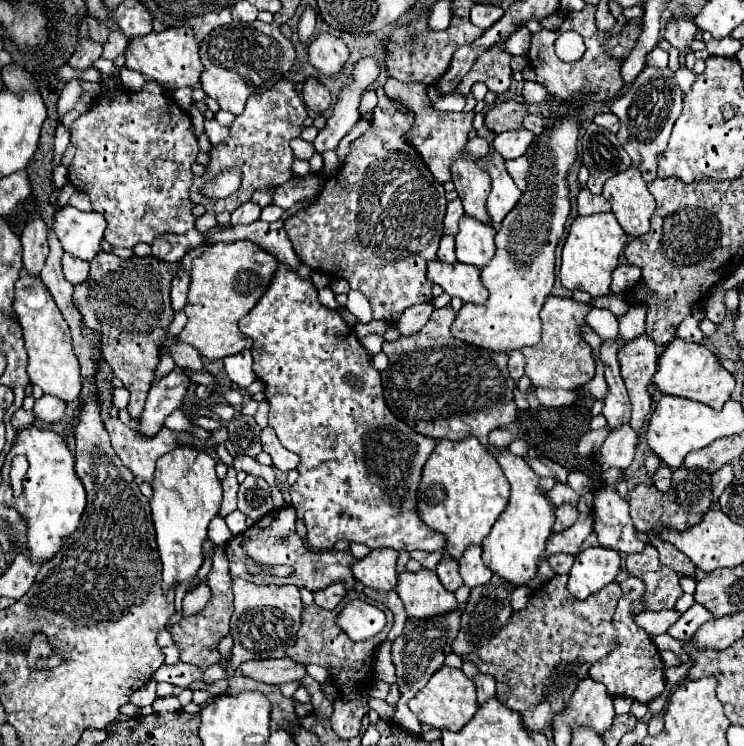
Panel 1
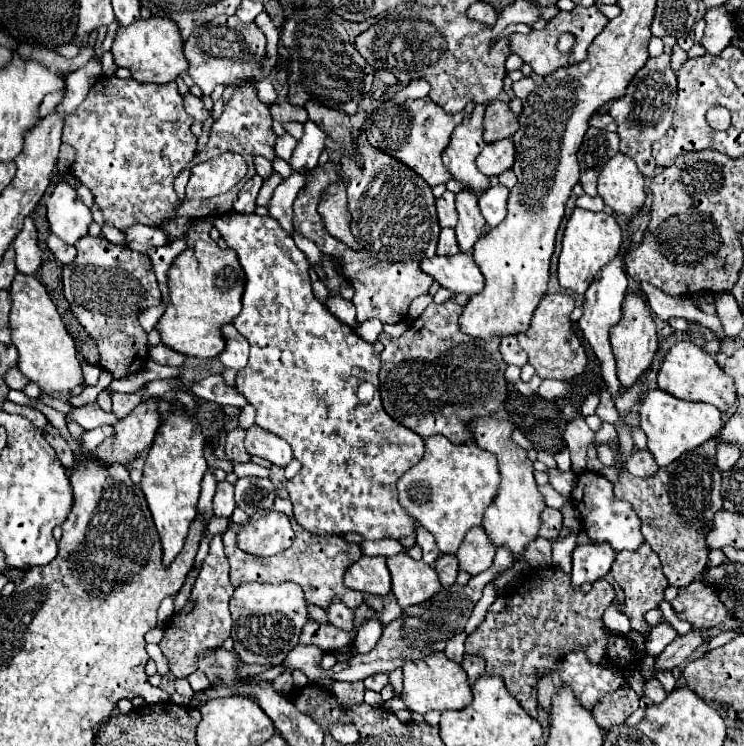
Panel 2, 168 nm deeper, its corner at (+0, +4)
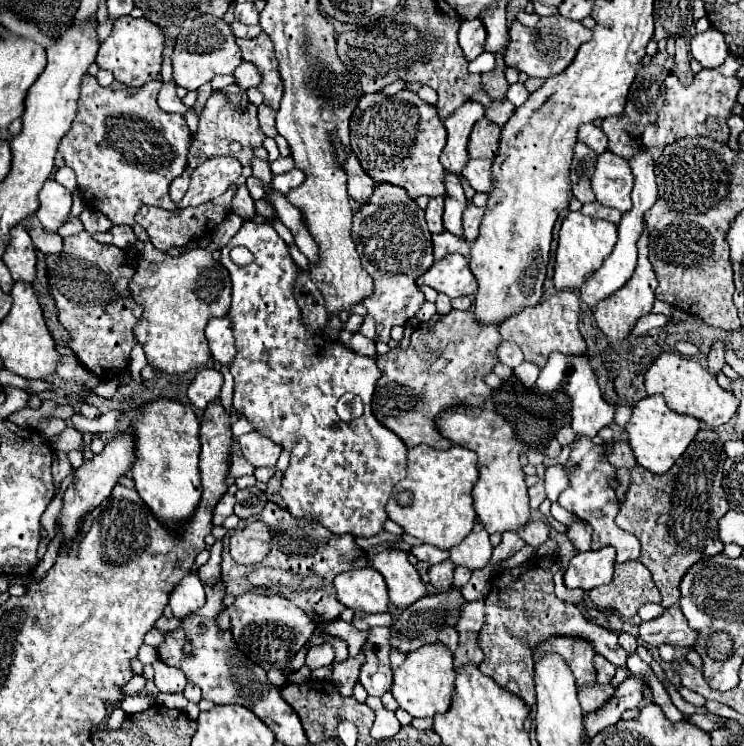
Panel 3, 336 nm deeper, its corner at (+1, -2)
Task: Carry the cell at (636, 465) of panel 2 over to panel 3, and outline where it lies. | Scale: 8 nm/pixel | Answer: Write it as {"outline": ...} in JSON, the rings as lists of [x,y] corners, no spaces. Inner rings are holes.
{"outline":[[[618,441],[614,443],[614,451],[608,455],[608,461],[614,465],[614,467],[626,467],[626,469],[632,469],[636,467],[636,457],[632,455],[632,449],[628,447],[628,443],[624,441]]]}

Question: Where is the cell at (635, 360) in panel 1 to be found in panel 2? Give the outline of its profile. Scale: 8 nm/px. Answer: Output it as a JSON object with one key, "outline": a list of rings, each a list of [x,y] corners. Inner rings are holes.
{"outline":[[[627,293],[625,301],[621,305],[621,313],[623,315],[617,321],[617,325],[613,325],[609,329],[609,339],[611,339],[613,355],[617,361],[617,377],[619,377],[621,385],[631,387],[637,381],[637,377],[649,367],[649,363],[657,351],[657,333],[655,333],[651,309],[647,307],[641,293]]]}

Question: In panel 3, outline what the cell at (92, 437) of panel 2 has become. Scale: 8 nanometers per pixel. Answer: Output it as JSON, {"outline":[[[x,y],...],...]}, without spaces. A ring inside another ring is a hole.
{"outline":[[[68,427],[66,431],[62,431],[62,435],[58,435],[58,437],[54,437],[52,441],[52,447],[54,449],[58,449],[58,451],[64,451],[64,453],[70,453],[70,451],[86,451],[86,443],[84,443],[84,437],[82,437],[82,433],[80,431],[76,431],[76,429],[72,429],[72,427]]]}

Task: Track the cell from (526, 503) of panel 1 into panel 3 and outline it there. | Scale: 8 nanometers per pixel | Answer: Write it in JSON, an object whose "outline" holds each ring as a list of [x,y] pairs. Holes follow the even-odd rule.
{"outline":[[[452,407],[438,419],[438,429],[452,443],[466,447],[478,453],[480,479],[474,485],[474,509],[478,513],[480,523],[486,527],[490,535],[504,531],[518,531],[530,521],[530,497],[524,481],[524,471],[518,461],[522,453],[522,443],[516,439],[510,423],[488,409],[480,407]]]}

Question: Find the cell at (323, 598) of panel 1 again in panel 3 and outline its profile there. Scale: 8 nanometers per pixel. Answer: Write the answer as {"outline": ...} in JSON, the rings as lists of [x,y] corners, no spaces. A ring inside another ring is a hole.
{"outline":[[[372,627],[364,641],[364,665],[360,671],[360,683],[368,691],[368,695],[382,697],[392,685],[392,669],[390,669],[390,643],[388,629]]]}

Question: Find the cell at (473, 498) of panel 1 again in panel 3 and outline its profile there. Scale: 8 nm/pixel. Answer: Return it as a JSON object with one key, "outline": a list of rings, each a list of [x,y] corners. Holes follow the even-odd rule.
{"outline":[[[428,445],[412,447],[408,451],[408,477],[394,487],[386,513],[392,521],[402,525],[408,535],[414,535],[422,539],[422,543],[434,545],[442,551],[450,551],[466,539],[476,523],[472,487],[478,477],[476,453],[466,447],[454,445],[448,451]]]}

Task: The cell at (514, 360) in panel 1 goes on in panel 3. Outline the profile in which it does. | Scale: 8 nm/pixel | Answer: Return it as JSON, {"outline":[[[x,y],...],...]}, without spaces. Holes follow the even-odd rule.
{"outline":[[[502,341],[500,347],[498,347],[498,361],[514,369],[524,361],[524,355],[522,355],[522,351],[520,351],[520,347],[516,343]]]}

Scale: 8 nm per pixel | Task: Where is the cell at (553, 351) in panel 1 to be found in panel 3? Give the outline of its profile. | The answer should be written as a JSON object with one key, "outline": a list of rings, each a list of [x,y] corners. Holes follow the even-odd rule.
{"outline":[[[560,291],[548,301],[542,301],[536,307],[528,307],[522,313],[506,319],[500,323],[500,335],[504,341],[516,343],[524,359],[538,365],[540,369],[548,361],[550,353],[564,353],[564,355],[584,355],[586,343],[578,331],[578,313],[580,313],[580,299],[574,291]]]}

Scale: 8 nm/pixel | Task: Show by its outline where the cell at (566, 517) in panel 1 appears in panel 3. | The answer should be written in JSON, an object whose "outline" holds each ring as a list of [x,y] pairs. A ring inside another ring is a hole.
{"outline":[[[532,521],[524,529],[518,531],[518,535],[532,547],[540,547],[544,541],[550,539],[550,525],[546,521]]]}

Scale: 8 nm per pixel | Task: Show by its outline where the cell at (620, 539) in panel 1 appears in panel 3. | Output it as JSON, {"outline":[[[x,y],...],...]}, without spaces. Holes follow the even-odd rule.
{"outline":[[[588,437],[576,439],[576,447],[566,463],[566,467],[572,469],[570,485],[560,493],[558,503],[570,513],[574,513],[580,521],[592,525],[594,529],[592,549],[602,549],[610,545],[616,549],[616,563],[624,563],[640,557],[640,539],[636,539],[636,535],[632,535],[630,531],[616,527],[614,519],[618,515],[618,499],[616,499],[616,491],[606,483],[610,477],[614,477],[616,467],[612,467],[606,459],[602,459],[602,453],[604,453],[602,445],[594,445],[592,439]]]}

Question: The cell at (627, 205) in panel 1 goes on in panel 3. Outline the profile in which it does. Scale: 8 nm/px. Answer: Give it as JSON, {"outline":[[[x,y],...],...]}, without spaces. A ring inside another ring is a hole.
{"outline":[[[610,151],[602,153],[592,175],[592,189],[596,193],[596,199],[606,207],[614,207],[624,213],[632,207],[632,187],[634,175],[630,171],[630,163]]]}

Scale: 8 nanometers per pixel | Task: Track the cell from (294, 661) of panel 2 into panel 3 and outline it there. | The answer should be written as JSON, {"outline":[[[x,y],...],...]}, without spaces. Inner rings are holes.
{"outline":[[[324,643],[324,645],[314,645],[308,649],[306,653],[306,665],[310,669],[318,669],[318,667],[324,667],[324,665],[330,665],[334,661],[334,651],[332,651],[332,645],[330,643]]]}

